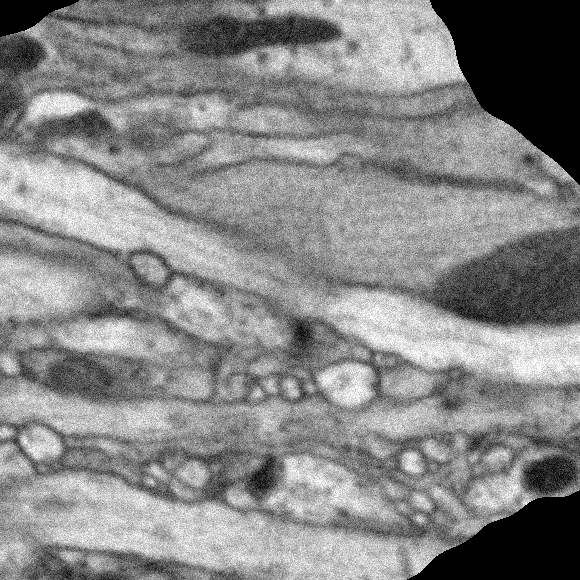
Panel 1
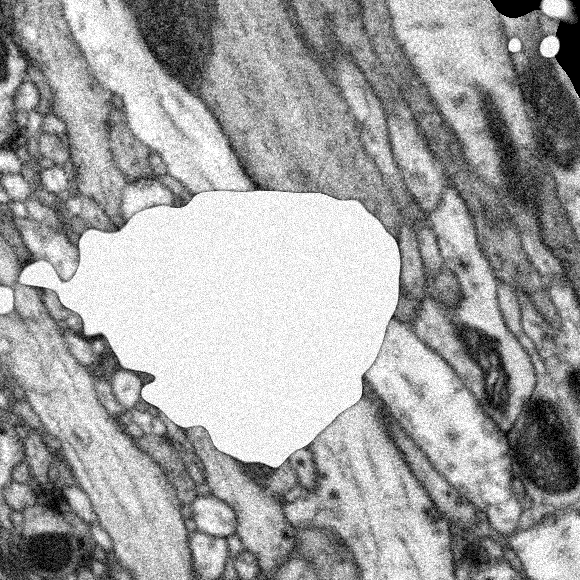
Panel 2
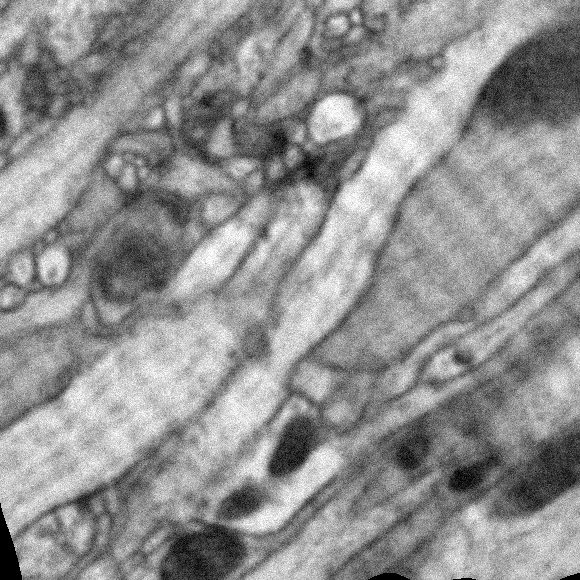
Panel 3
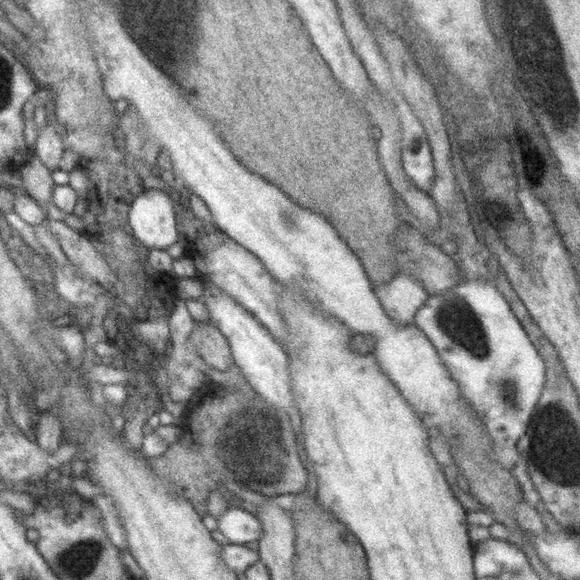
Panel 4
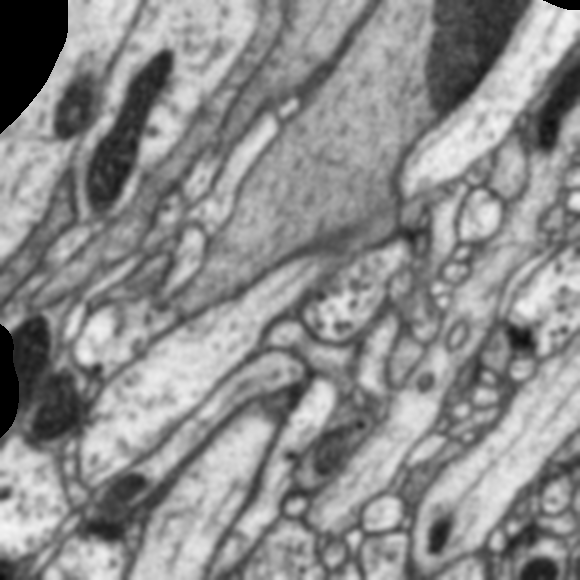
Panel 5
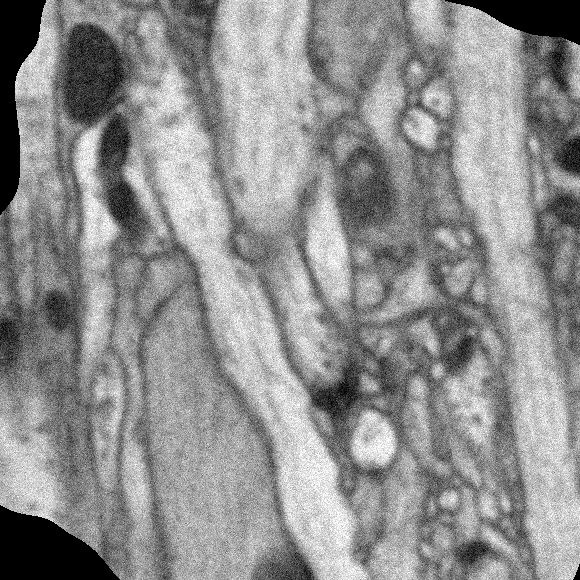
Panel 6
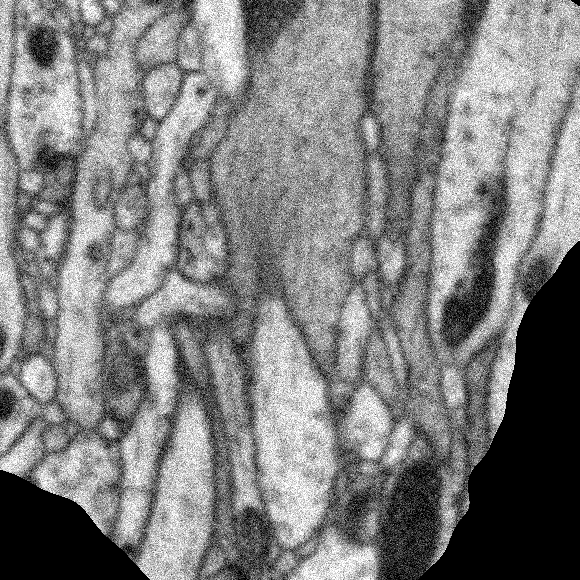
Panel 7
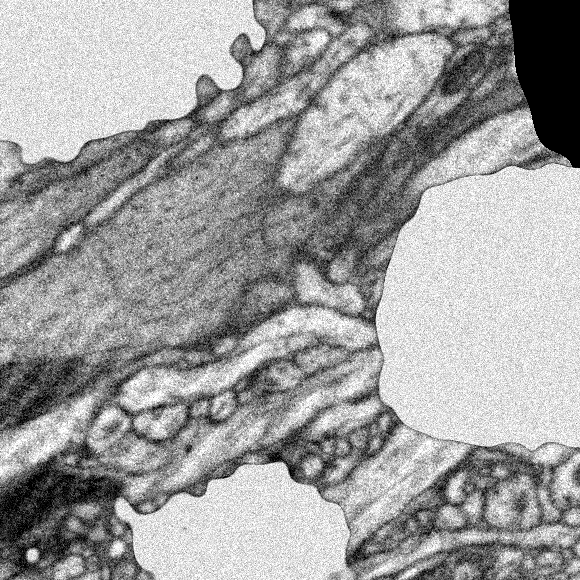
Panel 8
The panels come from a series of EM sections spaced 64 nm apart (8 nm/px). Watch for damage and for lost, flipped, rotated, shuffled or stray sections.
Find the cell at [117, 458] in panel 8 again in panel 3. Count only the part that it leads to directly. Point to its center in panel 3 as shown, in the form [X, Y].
[391, 95]

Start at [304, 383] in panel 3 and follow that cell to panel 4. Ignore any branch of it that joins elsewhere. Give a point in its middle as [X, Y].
[400, 298]

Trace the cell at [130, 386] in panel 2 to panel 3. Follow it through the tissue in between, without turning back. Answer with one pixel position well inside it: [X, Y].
[139, 142]

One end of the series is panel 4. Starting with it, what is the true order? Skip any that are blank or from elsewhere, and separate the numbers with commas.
4, 3, 6, 2, 1, 5, 7, 8

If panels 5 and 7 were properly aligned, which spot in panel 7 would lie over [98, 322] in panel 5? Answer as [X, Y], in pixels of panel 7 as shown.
[382, 416]

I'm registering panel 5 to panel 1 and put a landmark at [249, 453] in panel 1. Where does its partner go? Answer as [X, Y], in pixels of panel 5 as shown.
[491, 337]

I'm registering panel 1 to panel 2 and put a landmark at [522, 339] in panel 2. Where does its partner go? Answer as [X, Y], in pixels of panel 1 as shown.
[85, 89]

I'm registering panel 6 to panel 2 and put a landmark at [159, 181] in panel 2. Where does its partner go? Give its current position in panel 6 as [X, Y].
[353, 462]

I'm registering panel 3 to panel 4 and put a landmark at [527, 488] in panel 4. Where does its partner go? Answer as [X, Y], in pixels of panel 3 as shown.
[152, 540]

